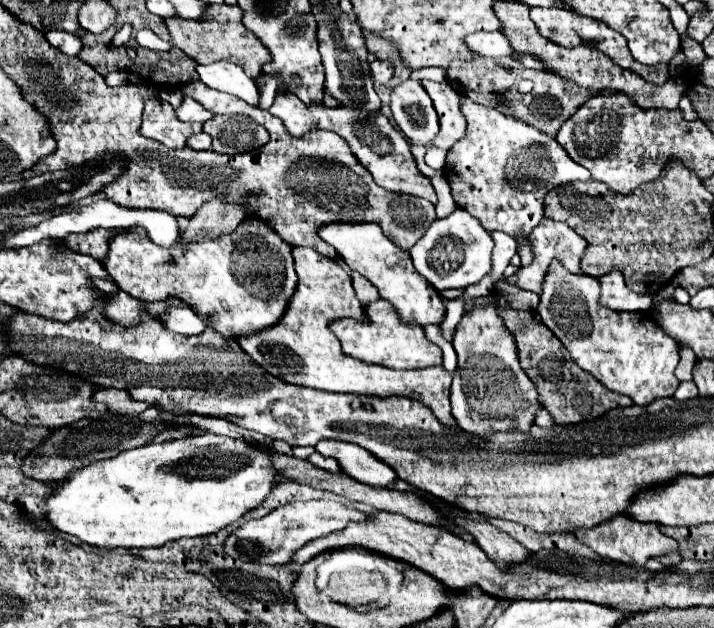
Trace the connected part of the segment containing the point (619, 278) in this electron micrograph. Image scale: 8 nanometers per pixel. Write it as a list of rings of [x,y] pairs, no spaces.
[[[612,270],[610,274],[600,278],[602,282],[602,304],[612,306],[614,310],[628,310],[628,312],[648,312],[652,298],[648,294],[632,292],[620,270]]]

